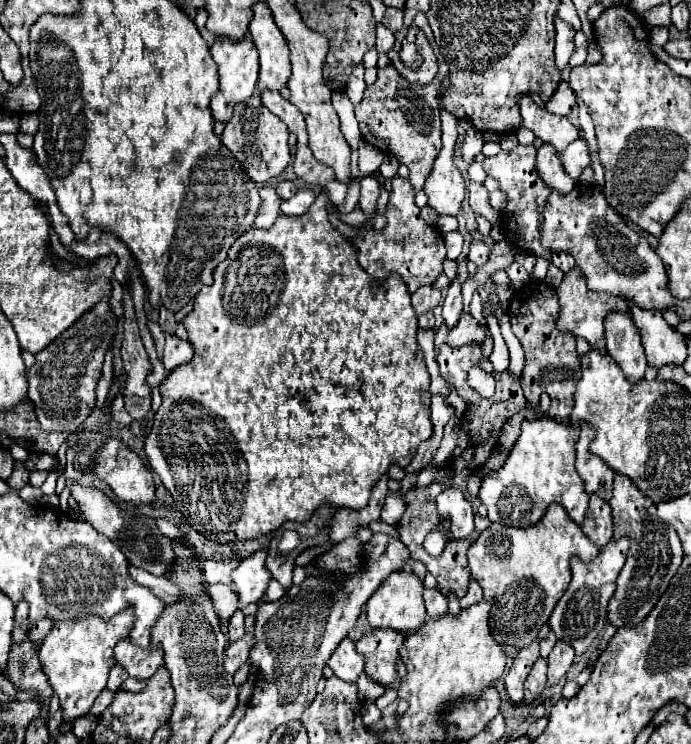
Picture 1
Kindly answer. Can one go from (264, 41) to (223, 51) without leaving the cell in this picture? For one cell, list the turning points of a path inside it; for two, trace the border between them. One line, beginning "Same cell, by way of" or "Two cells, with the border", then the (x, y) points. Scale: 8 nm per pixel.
Two cells, with the border (250, 36), (259, 54), (259, 76), (257, 81), (258, 92)

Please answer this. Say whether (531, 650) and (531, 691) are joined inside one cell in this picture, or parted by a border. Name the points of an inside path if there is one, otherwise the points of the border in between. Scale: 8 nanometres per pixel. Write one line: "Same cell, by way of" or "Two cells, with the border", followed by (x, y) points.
Two cells, with the border (524, 701), (524, 682), (534, 662), (540, 657)

